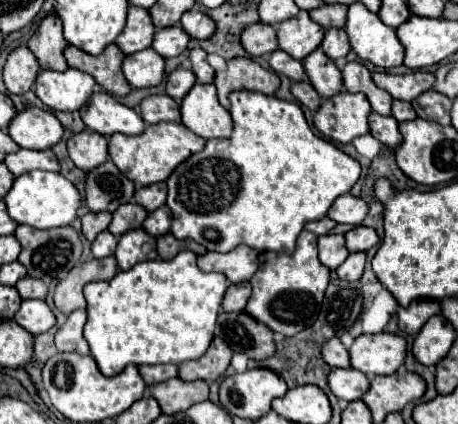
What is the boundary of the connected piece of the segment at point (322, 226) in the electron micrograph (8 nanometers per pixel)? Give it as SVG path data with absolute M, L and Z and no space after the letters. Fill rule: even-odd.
M324 216L322 220L316 220L316 222L306 224L306 230L314 232L316 236L322 236L322 234L328 234L328 232L330 232L334 226L336 226L336 222L334 222L334 220L330 220L328 216Z

